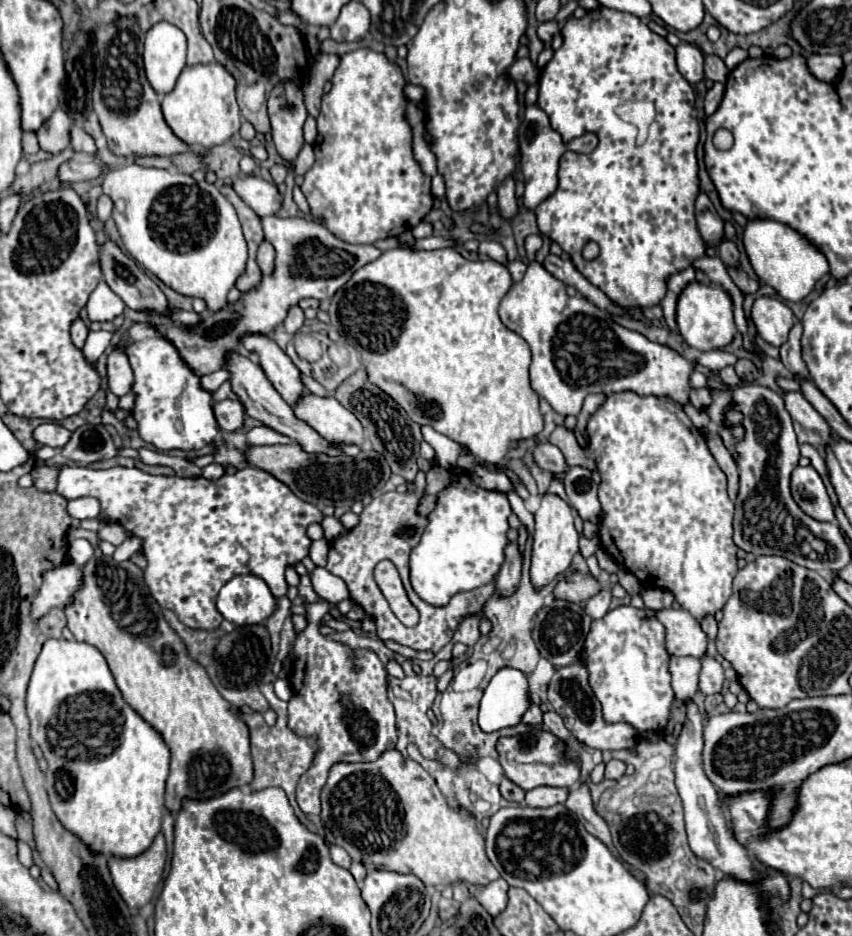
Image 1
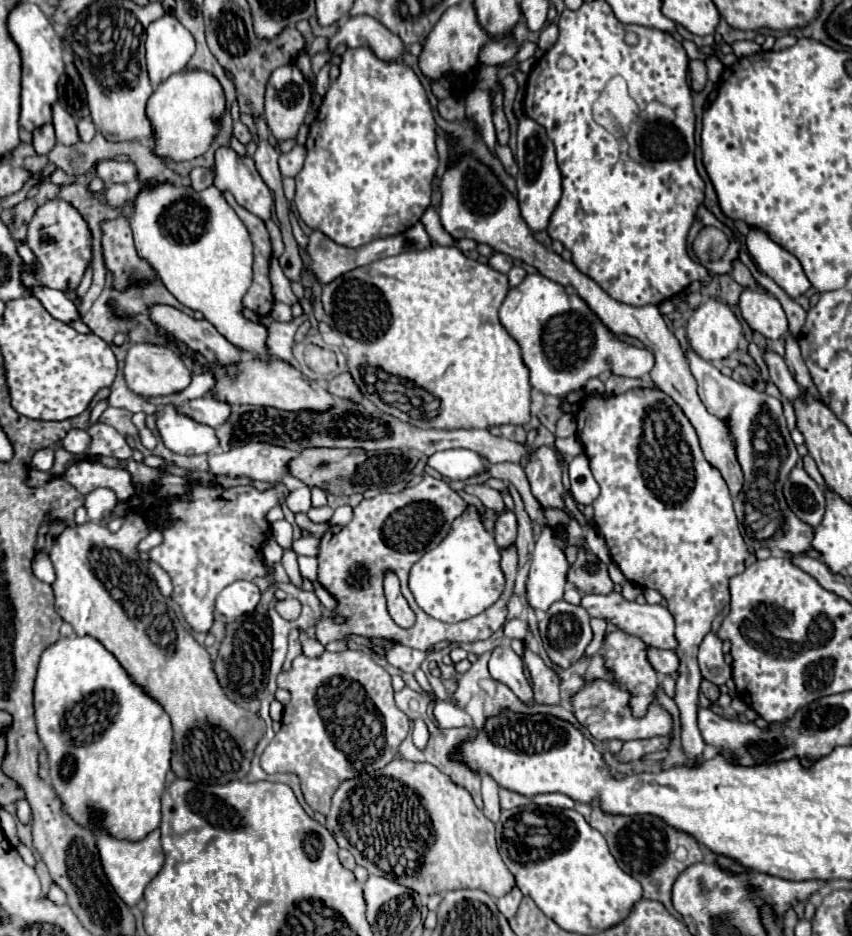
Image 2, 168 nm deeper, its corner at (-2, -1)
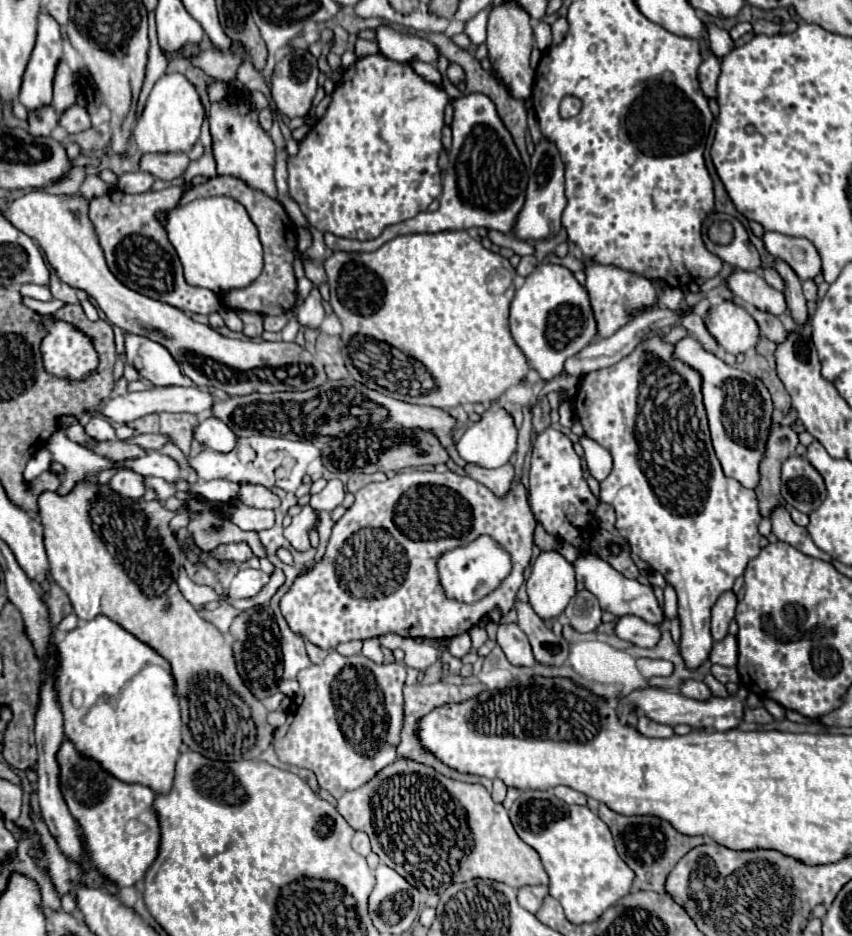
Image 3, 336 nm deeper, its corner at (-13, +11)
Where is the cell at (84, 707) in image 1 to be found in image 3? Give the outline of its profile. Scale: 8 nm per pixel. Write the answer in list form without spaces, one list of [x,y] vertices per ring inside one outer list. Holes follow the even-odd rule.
[[[104,614],[94,620],[80,622],[72,632],[60,638],[56,650],[58,666],[54,670],[54,680],[58,688],[58,702],[64,712],[64,734],[70,736],[70,740],[74,740],[86,756],[94,756],[102,768],[106,768],[112,776],[118,776],[118,780],[146,784],[154,792],[170,792],[174,766],[182,746],[182,720],[168,660]],[[72,692],[82,694],[80,706],[72,702]]]

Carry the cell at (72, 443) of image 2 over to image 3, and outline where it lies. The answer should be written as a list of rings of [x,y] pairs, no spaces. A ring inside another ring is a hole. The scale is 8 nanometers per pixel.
[[[92,416],[84,428],[86,428],[88,436],[92,436],[94,440],[100,440],[100,442],[116,438],[116,432],[114,432],[112,424],[104,418],[98,418],[98,416]]]

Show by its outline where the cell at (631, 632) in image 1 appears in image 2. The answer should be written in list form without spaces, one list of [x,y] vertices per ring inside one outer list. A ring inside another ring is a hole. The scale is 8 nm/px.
[[[621,628],[605,634],[605,642],[603,644],[605,644],[605,650],[613,654],[613,656],[605,656],[605,668],[615,678],[615,682],[631,696],[629,698],[629,708],[631,708],[633,716],[635,718],[643,718],[647,714],[647,708],[653,702],[657,702],[657,690],[661,688],[659,674],[655,672],[655,668],[651,666],[651,662],[647,658],[649,646],[641,638],[631,636],[625,630],[621,630]]]

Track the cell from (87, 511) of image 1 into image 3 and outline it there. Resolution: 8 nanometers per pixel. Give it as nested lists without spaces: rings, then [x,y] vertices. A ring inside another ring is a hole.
[[[132,470],[118,472],[110,480],[110,486],[114,488],[114,492],[122,492],[122,496],[130,496],[130,498],[142,498],[144,492],[146,492],[144,476],[142,474],[136,474]]]

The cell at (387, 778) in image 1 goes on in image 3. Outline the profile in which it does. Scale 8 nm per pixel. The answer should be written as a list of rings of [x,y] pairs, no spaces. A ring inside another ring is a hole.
[[[396,760],[394,764],[386,766],[382,772],[378,772],[378,776],[374,776],[374,780],[370,780],[370,784],[364,784],[362,788],[356,788],[354,792],[346,792],[340,800],[338,800],[338,812],[346,818],[346,822],[354,828],[354,830],[362,830],[370,836],[370,842],[372,842],[372,850],[380,856],[380,860],[394,868],[408,884],[412,884],[414,888],[418,888],[422,894],[430,894],[432,890],[436,894],[442,894],[446,888],[448,888],[448,882],[466,882],[466,880],[474,880],[474,878],[490,878],[490,880],[496,880],[496,882],[504,882],[512,888],[522,888],[522,886],[534,886],[534,884],[544,884],[548,886],[548,874],[540,862],[540,856],[534,848],[530,848],[514,830],[510,818],[508,818],[508,812],[502,804],[496,804],[490,794],[486,792],[484,786],[480,784],[466,784],[466,782],[458,782],[458,780],[450,780],[450,778],[444,778],[442,774],[434,772],[432,768],[426,768],[424,764],[410,764],[410,760]]]

